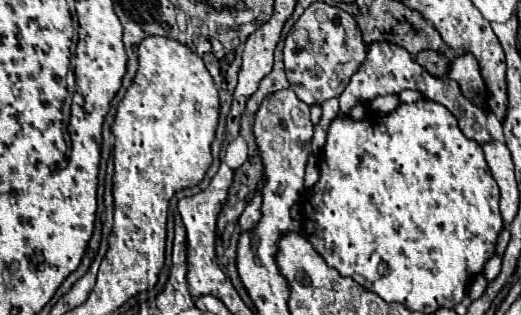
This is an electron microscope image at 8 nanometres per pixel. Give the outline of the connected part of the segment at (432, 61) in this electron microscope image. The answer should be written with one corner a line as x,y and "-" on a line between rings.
421,51
415,55
415,61
433,77
445,77
449,69
449,59
437,51

